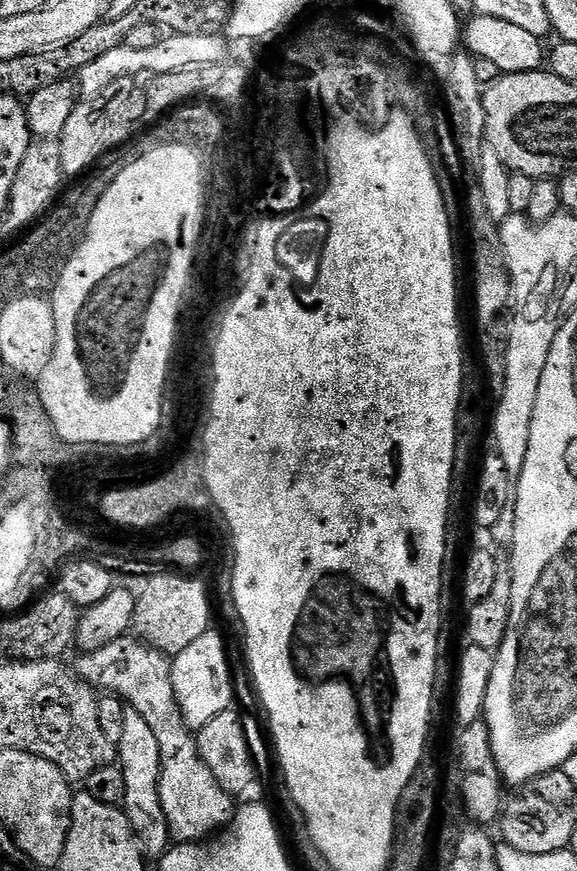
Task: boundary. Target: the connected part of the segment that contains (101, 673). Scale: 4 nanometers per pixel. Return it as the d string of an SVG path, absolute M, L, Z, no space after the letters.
M131 635L120 636L114 642L106 642L102 650L77 657L74 672L79 679L101 693L119 696L125 705L138 710L154 730L161 750L161 774L157 788L171 839L176 842L205 841L224 828L234 813L233 797L218 786L206 764L200 760L195 735L184 723L176 705L169 657Z

